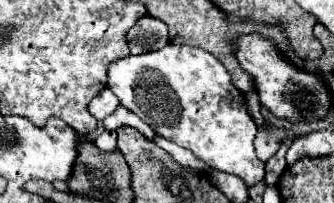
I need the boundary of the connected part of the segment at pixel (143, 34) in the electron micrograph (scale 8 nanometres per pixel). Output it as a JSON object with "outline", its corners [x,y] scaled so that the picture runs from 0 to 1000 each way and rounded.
{"outline":[[[428,79],[380,158],[380,217],[392,236],[392,266],[434,266],[434,256],[476,246],[494,217],[506,217],[500,128],[470,89]]]}

